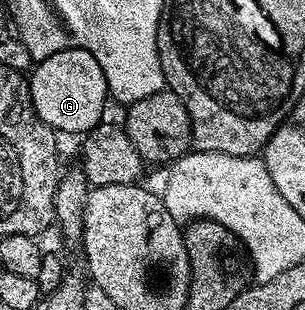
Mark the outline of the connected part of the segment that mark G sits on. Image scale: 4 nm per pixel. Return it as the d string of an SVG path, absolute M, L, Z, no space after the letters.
M67 46L60 52L43 56L39 61L28 77L31 101L39 118L62 135L83 135L101 124L110 94L96 54L83 46Z

